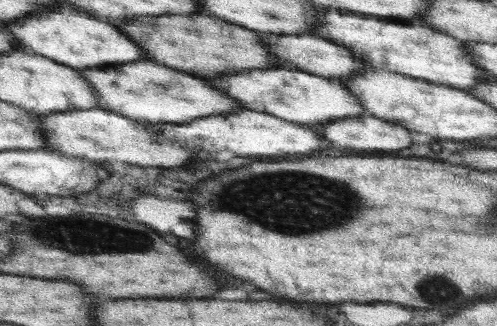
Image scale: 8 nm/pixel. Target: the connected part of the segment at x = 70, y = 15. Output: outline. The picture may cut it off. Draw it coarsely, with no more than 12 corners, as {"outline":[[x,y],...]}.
{"outline":[[65,5],[8,22],[79,70],[148,60],[119,26]]}

